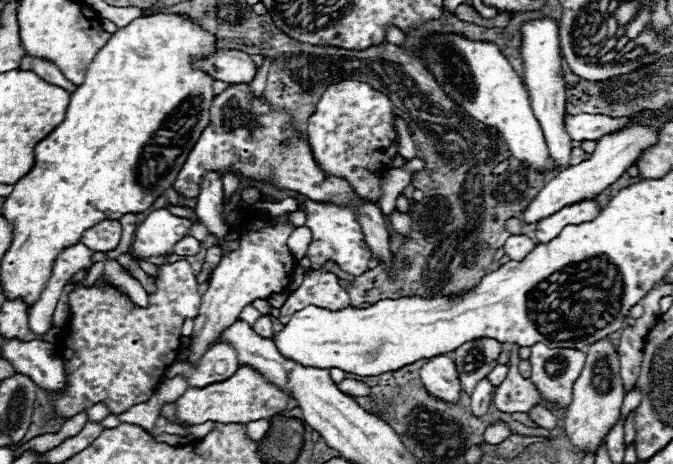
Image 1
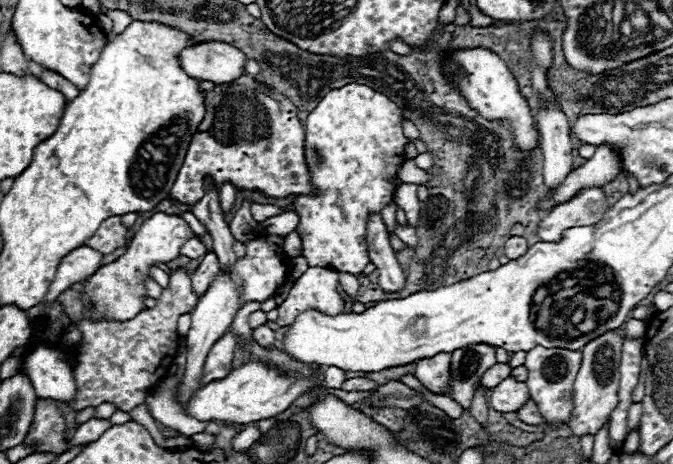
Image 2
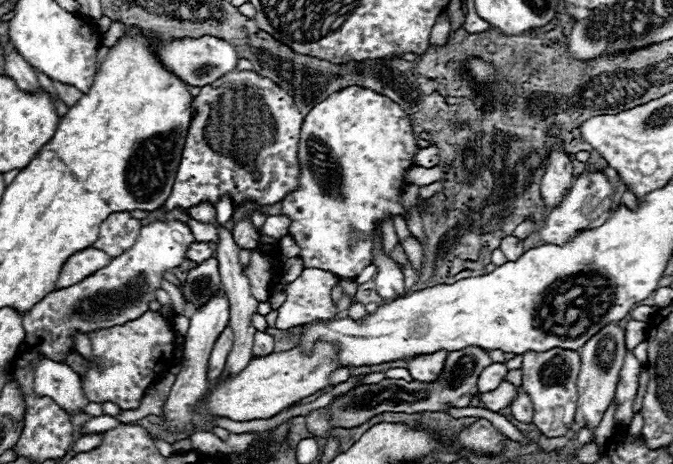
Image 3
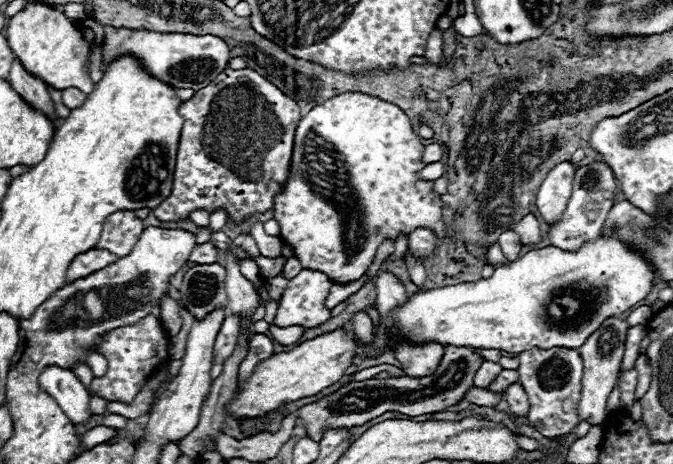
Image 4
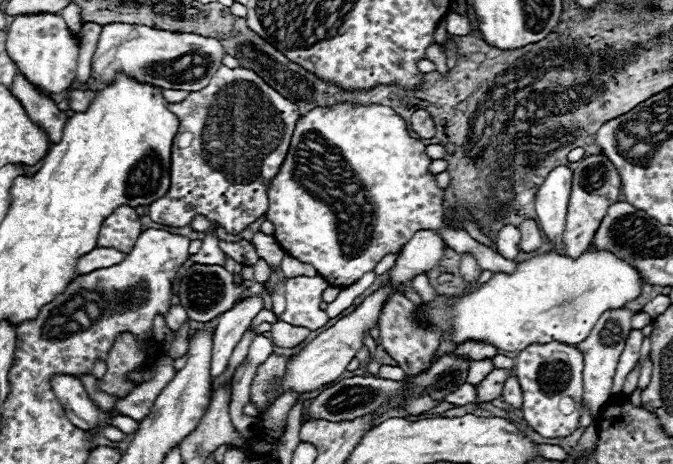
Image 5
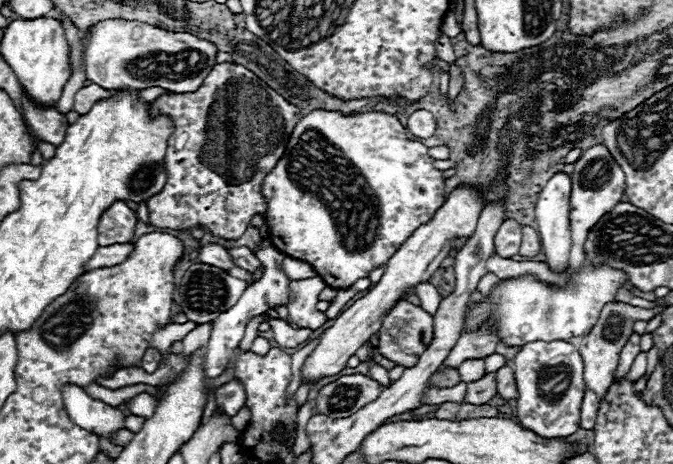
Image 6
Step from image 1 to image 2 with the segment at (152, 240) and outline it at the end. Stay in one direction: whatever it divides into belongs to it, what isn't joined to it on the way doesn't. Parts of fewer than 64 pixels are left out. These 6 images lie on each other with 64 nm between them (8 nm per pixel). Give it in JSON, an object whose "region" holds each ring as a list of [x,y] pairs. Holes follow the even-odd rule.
{"region":[[[154,214],[152,218],[148,218],[146,222],[140,224],[140,228],[134,232],[134,238],[126,250],[126,254],[122,254],[118,260],[102,266],[96,274],[92,274],[86,284],[84,290],[64,290],[50,306],[42,306],[36,304],[28,310],[28,324],[32,328],[32,332],[36,332],[36,336],[32,338],[32,344],[44,344],[44,346],[52,346],[54,336],[64,328],[60,316],[66,314],[70,324],[80,322],[80,318],[90,318],[90,320],[132,320],[132,316],[140,314],[146,306],[144,306],[144,298],[146,294],[146,286],[144,280],[150,278],[150,268],[156,266],[158,262],[172,262],[180,256],[180,248],[184,246],[184,240],[194,238],[194,232],[190,230],[190,226],[180,218],[180,216],[168,216],[168,214]]]}

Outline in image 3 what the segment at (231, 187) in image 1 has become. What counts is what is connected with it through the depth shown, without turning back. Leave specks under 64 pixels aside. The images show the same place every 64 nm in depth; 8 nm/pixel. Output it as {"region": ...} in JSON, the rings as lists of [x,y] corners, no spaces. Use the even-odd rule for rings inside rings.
{"region":[[[228,196],[220,198],[220,202],[216,204],[216,222],[218,222],[220,226],[224,226],[224,224],[230,220],[232,212],[234,212],[234,208],[232,208],[232,200],[230,200]]]}

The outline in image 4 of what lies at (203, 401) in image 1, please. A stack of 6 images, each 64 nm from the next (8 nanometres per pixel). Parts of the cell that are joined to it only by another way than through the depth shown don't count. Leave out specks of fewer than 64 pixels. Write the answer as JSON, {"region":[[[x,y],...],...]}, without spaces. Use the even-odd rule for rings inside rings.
{"region":[[[338,326],[332,332],[320,334],[312,340],[302,342],[292,352],[272,354],[268,360],[260,362],[252,374],[252,378],[246,382],[242,392],[236,392],[228,410],[232,416],[250,416],[258,418],[274,408],[278,408],[286,400],[298,400],[304,396],[314,396],[320,390],[332,386],[342,378],[346,368],[352,364],[354,352],[356,352],[356,338],[354,332],[344,326]]]}

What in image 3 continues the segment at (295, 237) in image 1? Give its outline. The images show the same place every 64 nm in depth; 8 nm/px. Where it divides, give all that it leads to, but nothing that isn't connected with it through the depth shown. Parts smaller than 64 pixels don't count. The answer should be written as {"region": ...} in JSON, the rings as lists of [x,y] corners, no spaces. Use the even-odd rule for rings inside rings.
{"region":[[[284,236],[280,238],[280,254],[286,256],[286,258],[296,258],[300,252],[300,248],[296,246],[296,242],[290,238],[290,236]]]}

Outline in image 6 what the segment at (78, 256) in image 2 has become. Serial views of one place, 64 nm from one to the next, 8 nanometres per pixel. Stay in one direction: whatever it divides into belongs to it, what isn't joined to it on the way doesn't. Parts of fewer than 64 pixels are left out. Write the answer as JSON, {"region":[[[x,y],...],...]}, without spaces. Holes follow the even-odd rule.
{"region":[[[112,244],[112,246],[100,246],[94,254],[94,258],[88,262],[88,270],[102,268],[102,266],[116,266],[124,262],[134,250],[134,244]]]}

